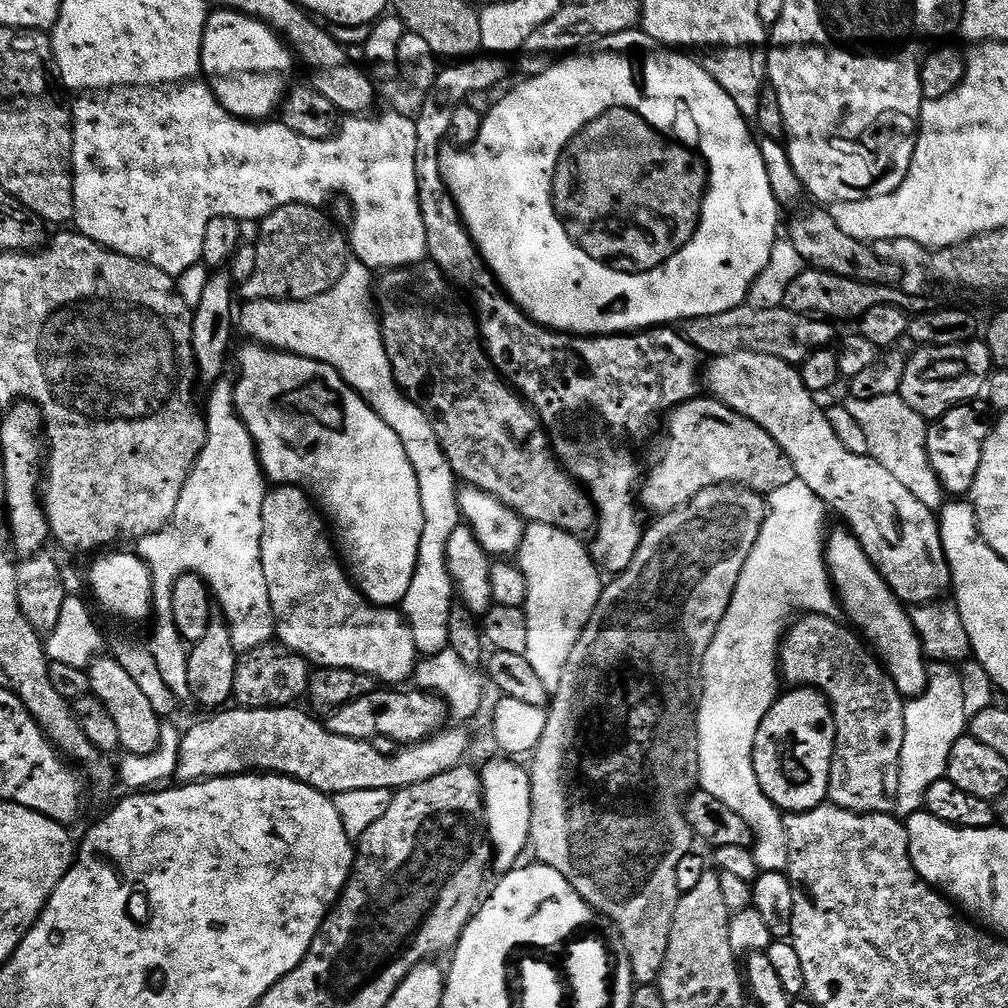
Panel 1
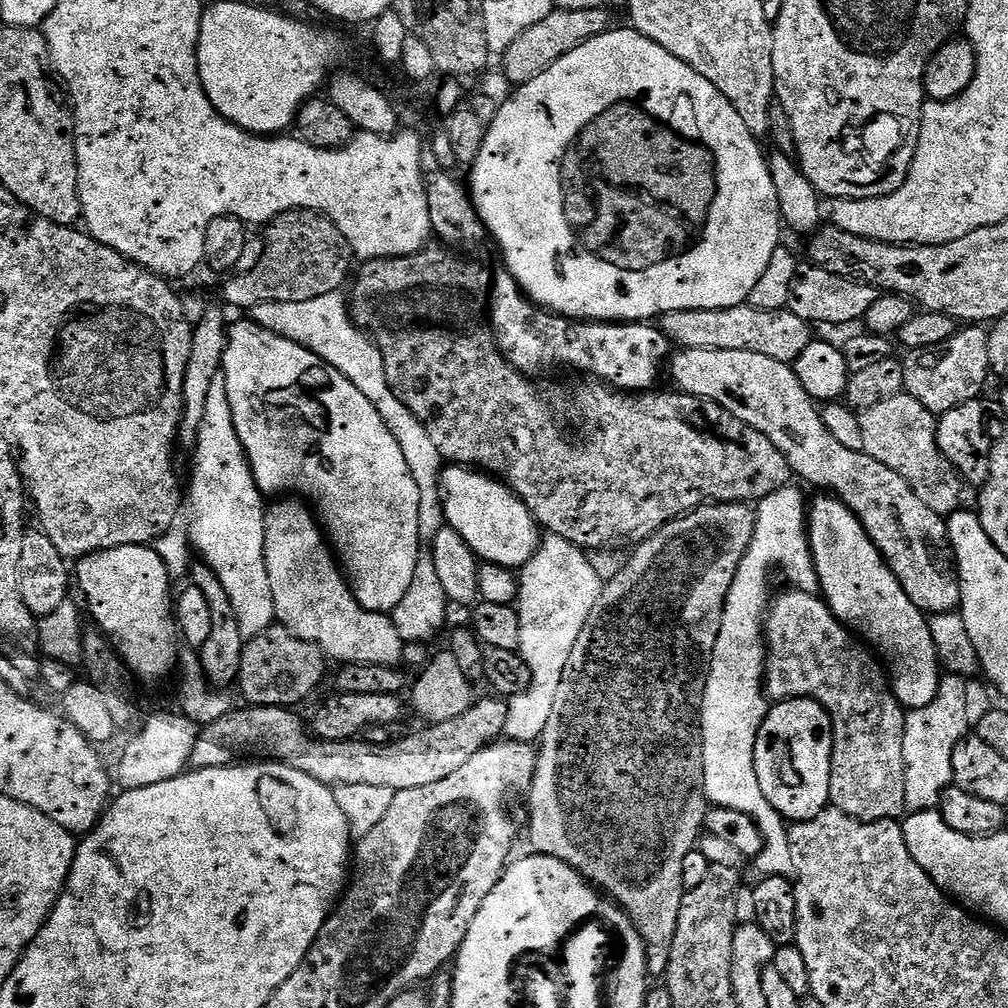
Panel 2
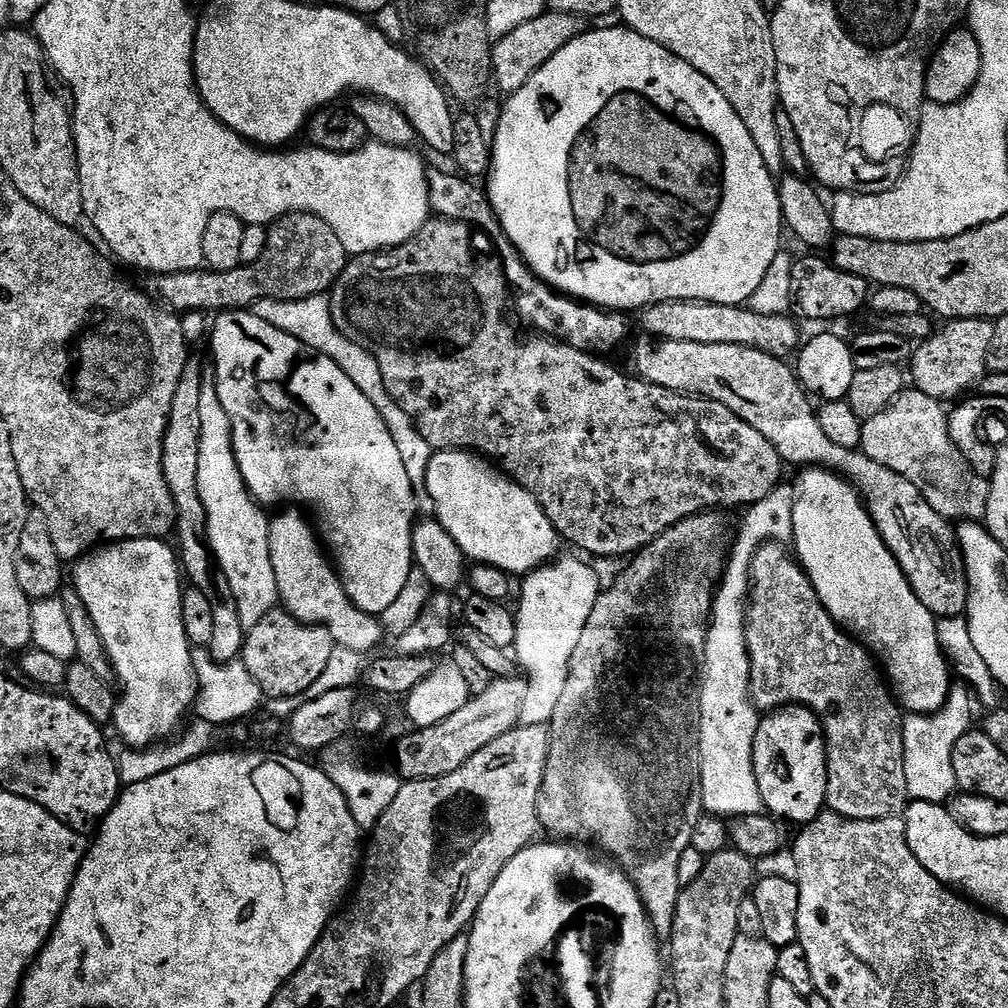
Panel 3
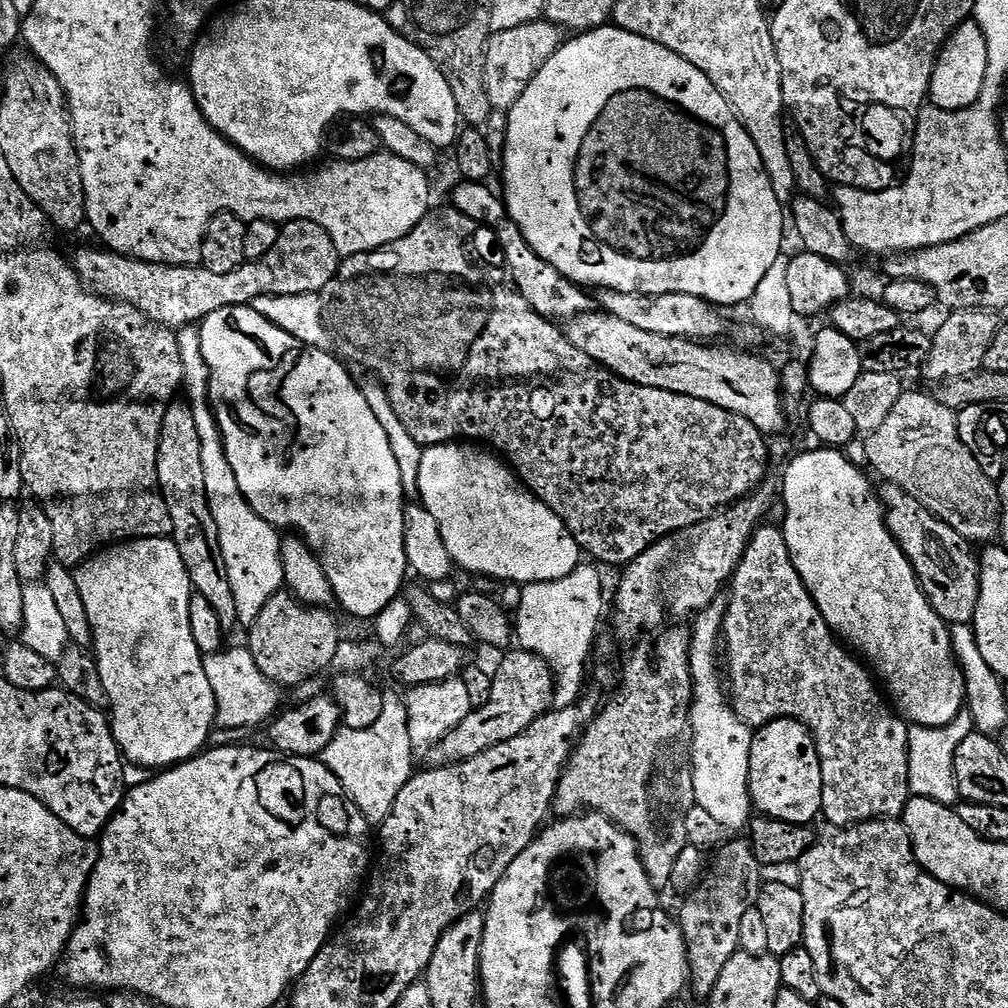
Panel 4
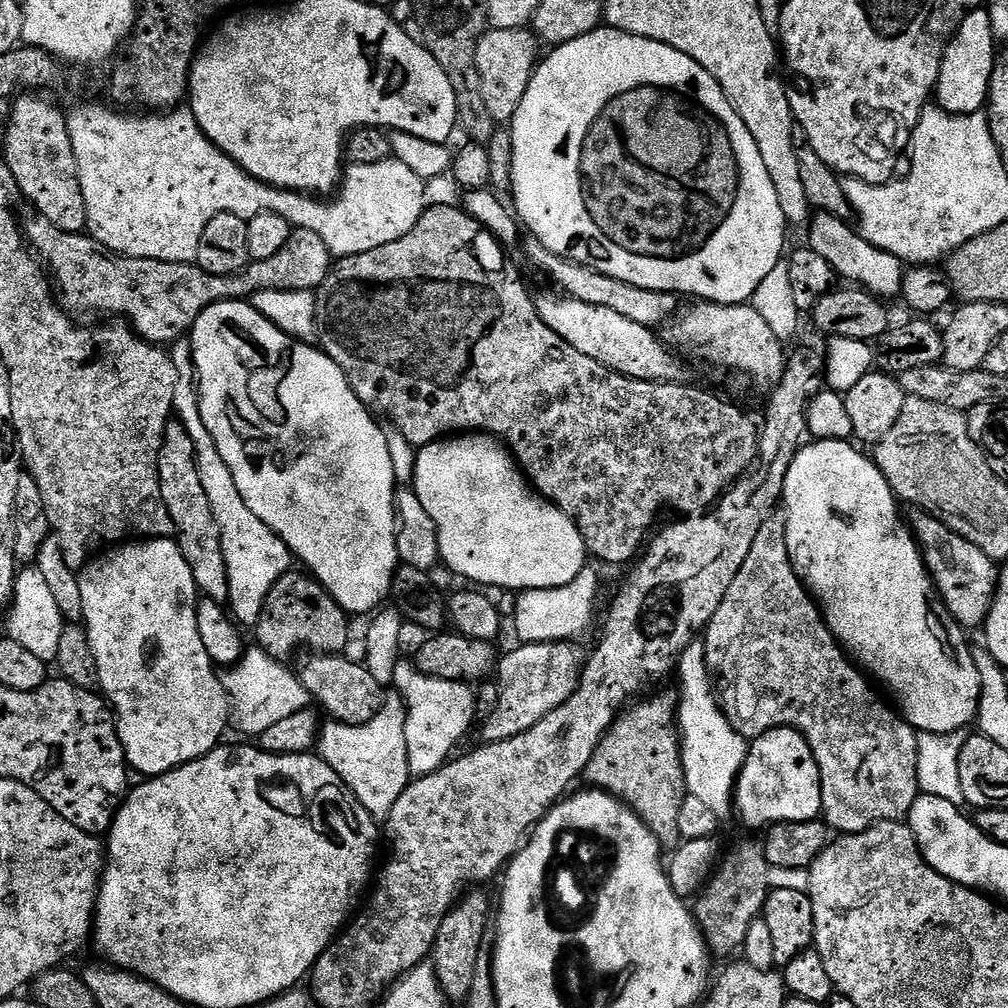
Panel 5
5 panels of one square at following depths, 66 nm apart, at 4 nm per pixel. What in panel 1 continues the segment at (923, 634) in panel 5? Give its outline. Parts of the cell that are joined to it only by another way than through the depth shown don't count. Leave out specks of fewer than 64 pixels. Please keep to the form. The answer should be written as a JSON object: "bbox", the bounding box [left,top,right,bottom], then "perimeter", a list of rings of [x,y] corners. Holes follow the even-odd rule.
{"bbox":[824,532,929,698],"perimeter":[[[834,532],[827,537],[824,559],[839,607],[852,619],[851,627],[870,645],[900,695],[911,698],[923,694],[929,665],[926,663],[924,647],[920,644],[920,635],[912,625],[909,609],[890,590],[874,562],[866,558],[866,550],[862,550],[851,532]]]}

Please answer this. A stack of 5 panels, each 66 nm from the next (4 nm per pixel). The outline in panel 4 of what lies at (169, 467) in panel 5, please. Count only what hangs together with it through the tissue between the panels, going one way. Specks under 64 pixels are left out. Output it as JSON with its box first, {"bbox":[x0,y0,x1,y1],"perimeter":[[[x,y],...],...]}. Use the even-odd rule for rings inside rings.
{"bbox":[158,398,238,630],"perimeter":[[[180,398],[173,399],[166,410],[166,418],[162,418],[162,434],[158,446],[158,486],[166,502],[166,510],[170,510],[172,523],[170,539],[178,546],[178,554],[182,554],[182,562],[186,565],[186,574],[190,574],[195,595],[206,598],[206,602],[214,606],[218,622],[222,622],[226,630],[232,630],[232,627],[237,627],[238,624],[238,605],[234,602],[230,574],[226,574],[226,558],[222,558],[218,522],[214,522],[210,498],[206,498],[206,470],[202,470],[202,438],[198,438],[198,425],[194,423],[194,410],[191,404]]]}

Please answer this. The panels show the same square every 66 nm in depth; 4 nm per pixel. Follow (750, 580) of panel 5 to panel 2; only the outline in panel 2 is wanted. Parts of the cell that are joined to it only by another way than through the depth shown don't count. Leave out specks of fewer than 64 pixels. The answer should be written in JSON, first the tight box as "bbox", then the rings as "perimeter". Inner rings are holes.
{"bbox":[764,590,906,820],"perimeter":[[[788,590],[780,597],[771,601],[766,613],[764,627],[764,643],[766,645],[766,659],[764,662],[764,691],[772,702],[793,700],[795,696],[809,696],[811,700],[819,700],[820,705],[830,714],[832,719],[832,765],[830,766],[830,804],[839,812],[853,816],[855,820],[896,820],[905,815],[906,802],[906,774],[903,762],[903,732],[906,709],[898,702],[898,698],[892,693],[892,685],[881,661],[849,629],[837,620],[833,612],[824,603],[819,595],[799,590]]]}

